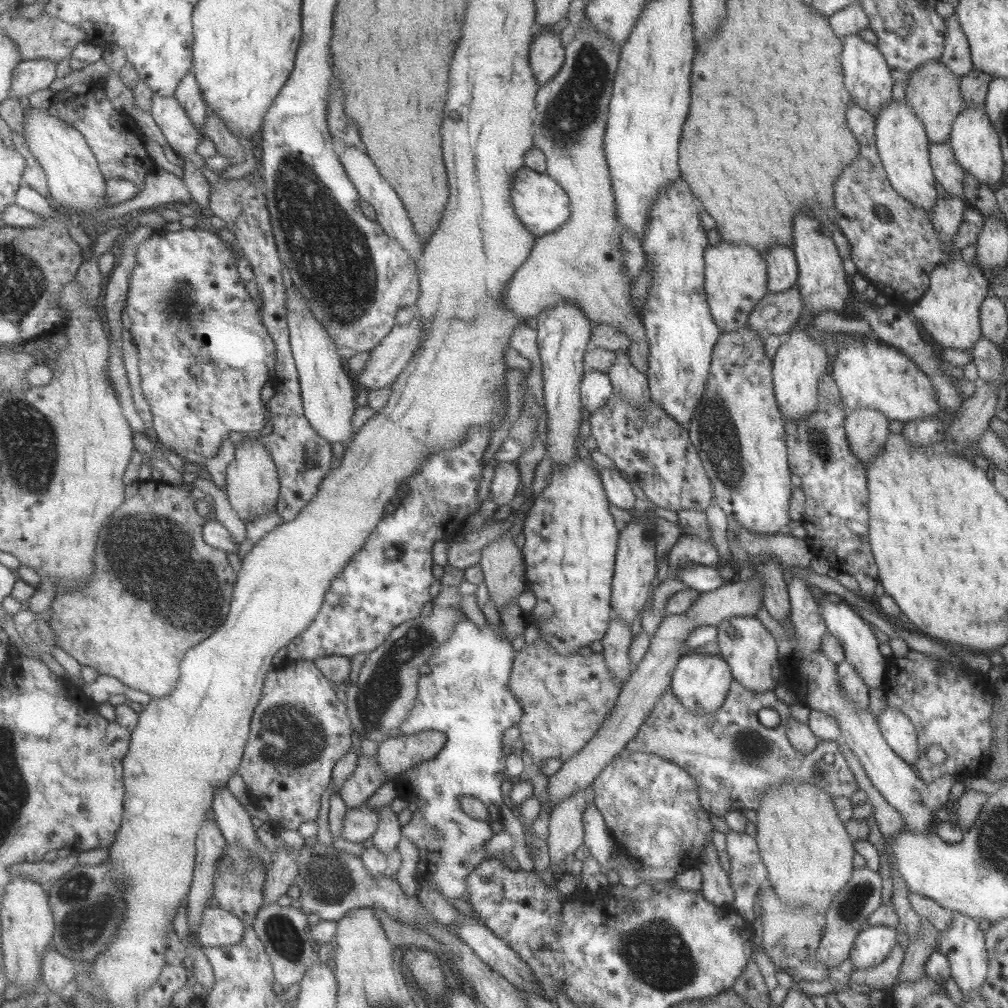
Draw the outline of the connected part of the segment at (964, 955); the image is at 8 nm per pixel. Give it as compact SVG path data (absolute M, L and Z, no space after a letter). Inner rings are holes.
M954 913L950 929L942 931L940 935L938 950L950 961L951 977L961 992L975 992L984 984L989 971L985 933L973 919L962 913Z

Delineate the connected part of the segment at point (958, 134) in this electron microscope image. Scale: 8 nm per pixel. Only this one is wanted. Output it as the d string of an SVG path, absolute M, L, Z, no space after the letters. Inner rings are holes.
M964 106L962 112L955 118L951 137L948 141L956 160L965 172L969 172L976 180L988 186L1003 182L1002 176L1004 176L1006 163L1003 159L999 136L986 114L985 107Z

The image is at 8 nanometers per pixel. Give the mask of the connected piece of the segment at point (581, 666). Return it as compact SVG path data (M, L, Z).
M542 638L534 644L525 646L517 654L511 685L526 711L523 721L519 724L522 732L520 741L528 754L532 756L534 764L542 769L549 758L556 757L561 757L567 763L571 757L582 751L598 734L600 725L615 707L624 681L626 679L619 680L611 674L603 653L593 652L590 657L584 657L578 653L560 654Z

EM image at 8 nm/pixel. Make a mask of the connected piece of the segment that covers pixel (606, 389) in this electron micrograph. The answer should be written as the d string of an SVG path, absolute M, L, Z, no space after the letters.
M593 370L585 373L582 388L584 408L590 413L602 408L610 400L613 390L608 373Z

